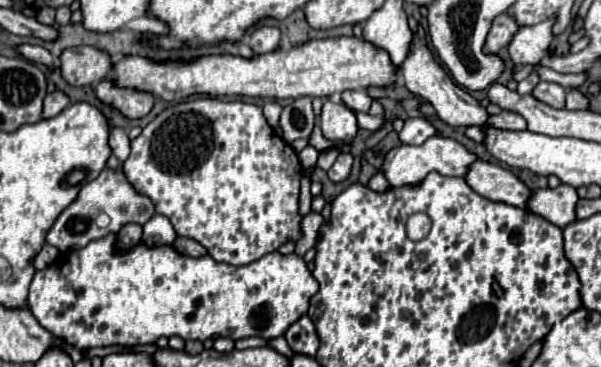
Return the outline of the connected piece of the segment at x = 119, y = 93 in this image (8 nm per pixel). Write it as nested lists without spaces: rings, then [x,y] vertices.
[[[103,80],[95,88],[95,94],[103,104],[119,110],[129,120],[147,116],[149,110],[153,108],[153,104],[155,104],[153,94],[139,92],[139,90],[129,90],[129,88],[117,88],[117,86],[113,86],[111,80]]]

